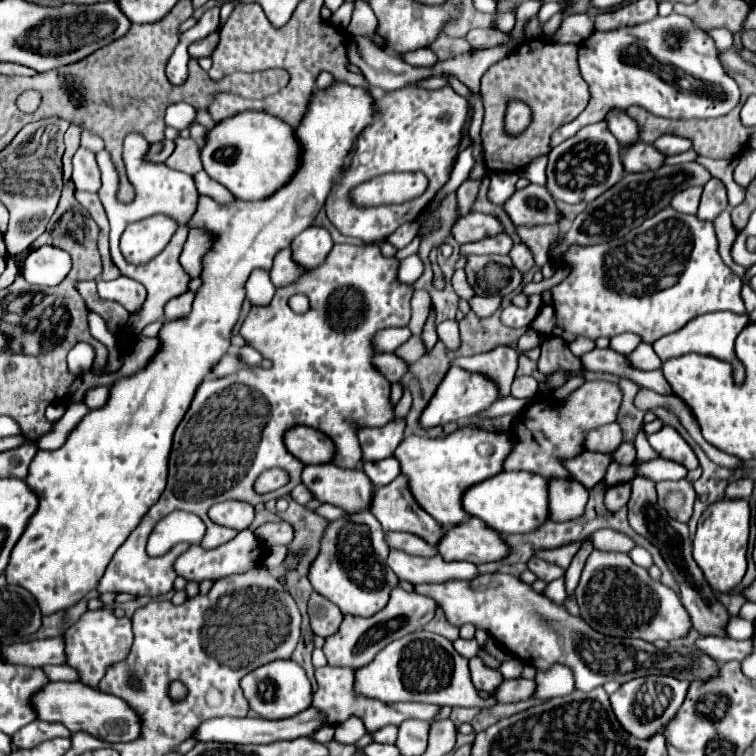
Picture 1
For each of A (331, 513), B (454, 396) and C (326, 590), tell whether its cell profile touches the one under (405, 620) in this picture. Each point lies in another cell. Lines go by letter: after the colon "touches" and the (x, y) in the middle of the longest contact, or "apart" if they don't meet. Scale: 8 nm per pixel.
A: apart
B: apart
C: touches (376, 612)

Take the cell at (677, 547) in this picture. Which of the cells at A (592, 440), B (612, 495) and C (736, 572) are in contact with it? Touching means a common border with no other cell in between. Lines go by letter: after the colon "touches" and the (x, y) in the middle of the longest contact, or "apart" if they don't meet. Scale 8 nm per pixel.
A: apart
B: touches (630, 493)
C: touches (700, 568)

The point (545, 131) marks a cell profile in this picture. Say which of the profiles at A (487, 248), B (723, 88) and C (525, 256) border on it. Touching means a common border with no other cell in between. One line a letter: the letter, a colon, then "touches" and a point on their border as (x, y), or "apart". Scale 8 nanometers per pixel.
A: apart
B: touches (587, 103)
C: apart

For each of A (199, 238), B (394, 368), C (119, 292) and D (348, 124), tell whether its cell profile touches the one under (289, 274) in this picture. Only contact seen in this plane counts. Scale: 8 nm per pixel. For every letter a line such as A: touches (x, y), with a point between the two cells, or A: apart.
A: apart
B: apart
C: apart
D: touches (275, 255)

